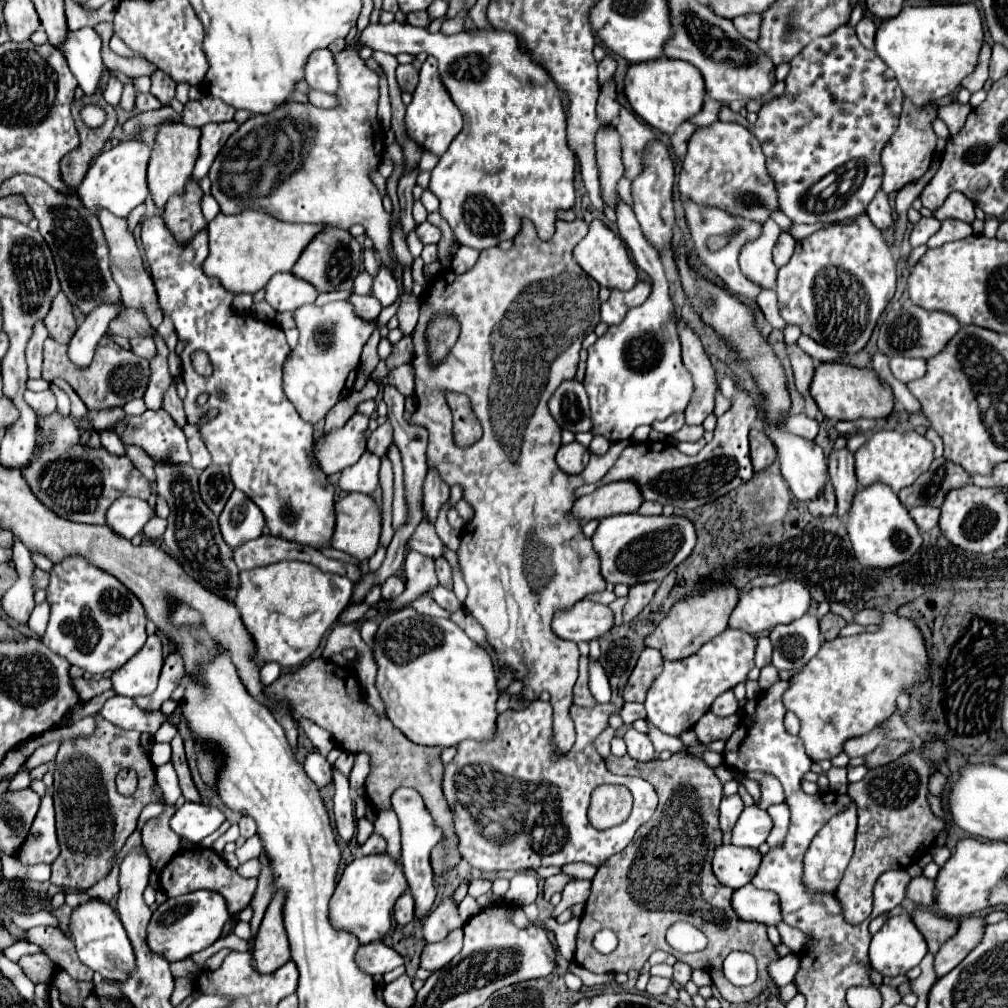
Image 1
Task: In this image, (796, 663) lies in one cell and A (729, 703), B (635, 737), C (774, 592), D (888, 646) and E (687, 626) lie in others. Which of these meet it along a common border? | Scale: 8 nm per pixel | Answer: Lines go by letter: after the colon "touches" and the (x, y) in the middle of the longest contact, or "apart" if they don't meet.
A: apart
B: apart
C: touches (788, 622)
D: touches (810, 660)
E: apart

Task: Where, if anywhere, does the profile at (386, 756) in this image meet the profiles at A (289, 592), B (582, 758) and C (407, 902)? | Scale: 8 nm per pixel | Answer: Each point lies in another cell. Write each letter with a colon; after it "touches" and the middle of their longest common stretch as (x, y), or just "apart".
A: touches (302, 662)
B: touches (446, 799)
C: apart

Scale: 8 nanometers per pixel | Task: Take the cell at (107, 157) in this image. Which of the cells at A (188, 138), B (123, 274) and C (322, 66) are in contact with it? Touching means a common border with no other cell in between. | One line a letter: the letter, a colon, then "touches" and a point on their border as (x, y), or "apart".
A: touches (147, 171)
B: touches (112, 213)
C: apart

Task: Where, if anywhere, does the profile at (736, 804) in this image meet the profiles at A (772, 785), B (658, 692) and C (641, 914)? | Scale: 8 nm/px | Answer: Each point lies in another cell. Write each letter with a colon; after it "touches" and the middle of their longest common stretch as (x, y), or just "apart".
A: apart
B: apart
C: touches (719, 814)

